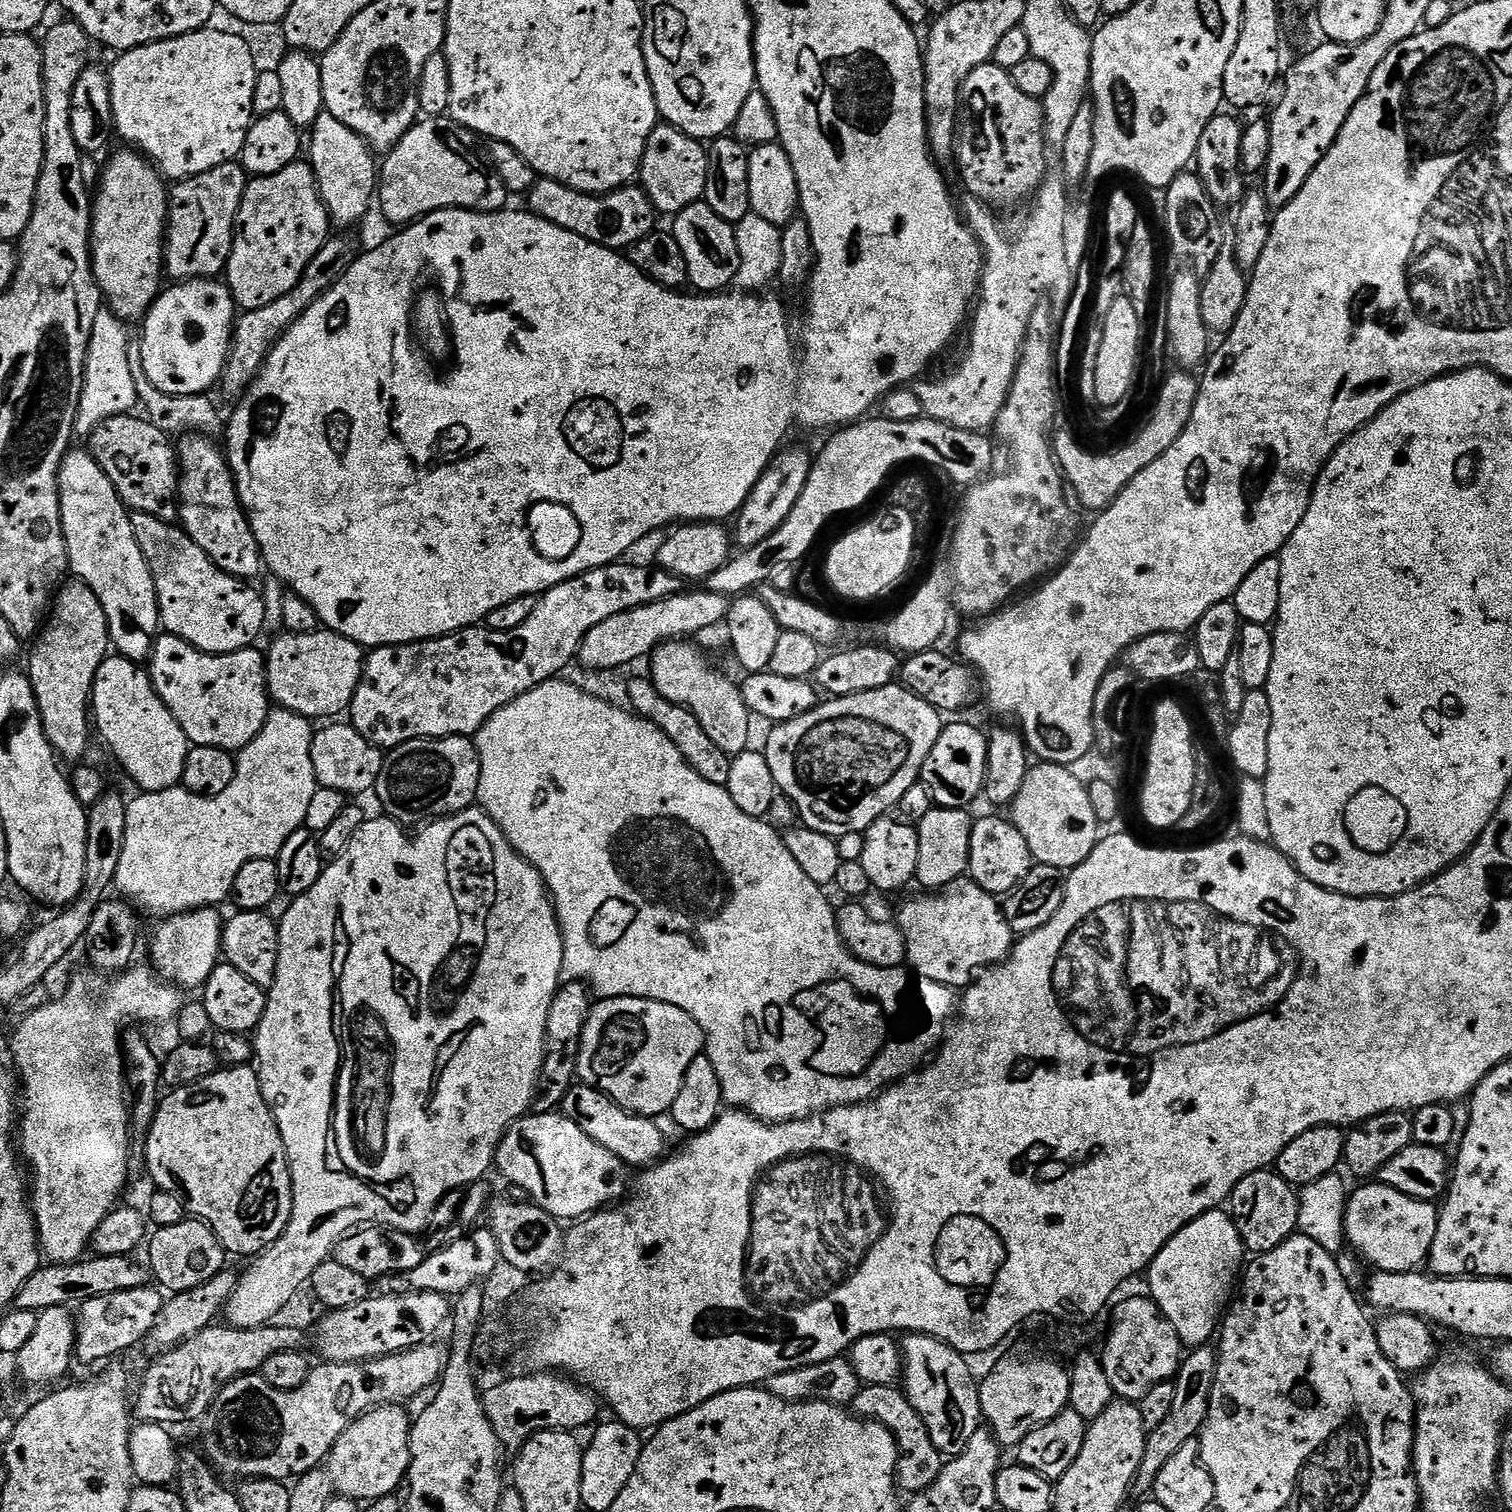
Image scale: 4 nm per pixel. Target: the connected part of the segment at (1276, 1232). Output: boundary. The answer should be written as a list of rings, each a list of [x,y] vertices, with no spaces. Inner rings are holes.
[[[1274,1170],[1246,1174],[1246,1178],[1242,1178],[1238,1186],[1234,1186],[1230,1197],[1231,1204],[1232,1221],[1249,1253],[1269,1252],[1297,1235],[1300,1226],[1298,1222],[1300,1197],[1297,1189],[1285,1182]]]

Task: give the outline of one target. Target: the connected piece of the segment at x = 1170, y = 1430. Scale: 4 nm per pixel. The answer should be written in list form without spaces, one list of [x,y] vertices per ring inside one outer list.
[[[1201,1346],[1193,1348],[1180,1361],[1180,1371],[1176,1373],[1174,1381],[1176,1389],[1174,1390],[1174,1403],[1170,1409],[1170,1415],[1162,1421],[1162,1426],[1158,1426],[1158,1430],[1147,1433],[1144,1442],[1144,1453],[1142,1454],[1142,1462],[1140,1469],[1136,1475],[1135,1491],[1151,1493],[1156,1487],[1156,1479],[1158,1474],[1162,1474],[1162,1466],[1166,1466],[1166,1462],[1170,1462],[1170,1458],[1174,1454],[1178,1454],[1178,1450],[1182,1450],[1182,1446],[1186,1446],[1186,1442],[1197,1439],[1200,1434],[1200,1427],[1206,1422],[1206,1414],[1210,1406],[1210,1394],[1214,1386],[1214,1374],[1216,1373],[1216,1354],[1217,1349],[1212,1346]]]

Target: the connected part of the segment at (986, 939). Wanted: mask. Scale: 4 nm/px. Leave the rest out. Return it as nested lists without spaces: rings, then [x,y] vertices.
[[[961,878],[953,884],[947,884],[935,894],[920,895],[924,896],[916,896],[901,906],[898,917],[905,936],[907,967],[919,979],[938,982],[953,990],[963,990],[981,970],[1008,959],[1012,952],[1014,933],[1010,930],[1010,922],[1006,922],[1001,901],[982,890],[982,886],[978,886],[971,878]]]

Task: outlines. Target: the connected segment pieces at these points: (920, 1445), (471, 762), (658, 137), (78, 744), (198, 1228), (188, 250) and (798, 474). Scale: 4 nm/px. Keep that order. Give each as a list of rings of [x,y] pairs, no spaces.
[[[870,1384],[861,1387],[860,1392],[852,1399],[850,1408],[855,1415],[874,1420],[892,1432],[897,1450],[896,1486],[901,1493],[925,1492],[930,1486],[934,1486],[946,1463],[945,1457],[941,1456],[934,1446],[930,1430],[926,1430],[926,1422],[922,1422],[918,1410],[914,1410],[914,1406],[899,1387],[891,1384]]]
[[[444,736],[440,740],[411,740],[391,749],[385,755],[384,765],[376,779],[374,796],[384,807],[383,815],[401,826],[423,825],[425,822],[442,820],[465,812],[477,803],[478,782],[480,781],[480,756],[476,745],[467,736]]]
[[[657,123],[646,142],[640,163],[639,187],[644,189],[657,213],[675,214],[703,201],[708,173],[708,148],[672,124]]]
[[[79,582],[71,583],[65,583],[57,591],[47,613],[46,623],[31,645],[32,657],[28,660],[28,668],[26,667],[26,675],[34,686],[34,694],[40,707],[46,738],[57,757],[65,761],[80,760],[88,752],[92,684],[110,652],[102,602],[98,602],[90,586]]]
[[[186,1218],[174,1226],[156,1228],[153,1233],[146,1244],[146,1249],[148,1248],[146,1264],[155,1283],[169,1293],[175,1294],[194,1290],[205,1284],[210,1278],[217,1276],[225,1267],[226,1253],[224,1247],[220,1244],[219,1238],[208,1229],[207,1224],[200,1220]]]
[[[233,162],[214,166],[214,170],[206,170],[206,174],[171,185],[164,238],[164,271],[169,277],[173,276],[173,281],[210,280],[227,269],[236,233],[236,215],[248,182],[243,167]]]
[[[788,446],[776,453],[776,457],[766,466],[762,478],[758,478],[754,490],[750,490],[746,502],[740,507],[735,517],[734,544],[737,549],[758,546],[758,542],[770,538],[770,534],[774,534],[774,530],[778,530],[778,526],[782,526],[782,522],[790,518],[790,510],[794,510],[794,502],[798,502],[806,486],[806,478],[812,469],[812,461],[813,457],[807,456],[800,448]]]

